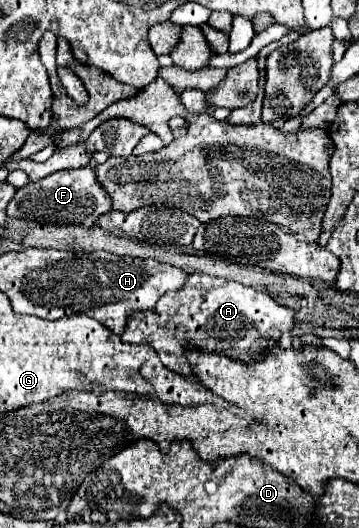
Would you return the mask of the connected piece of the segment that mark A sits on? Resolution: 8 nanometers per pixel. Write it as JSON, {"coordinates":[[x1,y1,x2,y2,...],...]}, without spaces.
{"coordinates":[[191,273,191,285,185,285,177,293,161,295,153,311,135,313,121,341,153,347,167,369,189,377,191,367,183,353,185,345,195,345,249,363,259,359,269,345,279,343,281,333,291,331,295,325,295,313,275,303,269,295,235,281]]}

